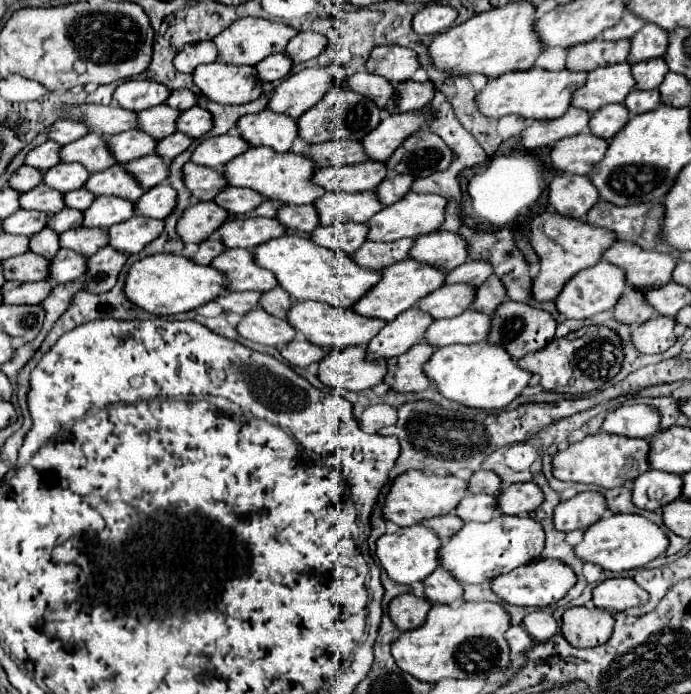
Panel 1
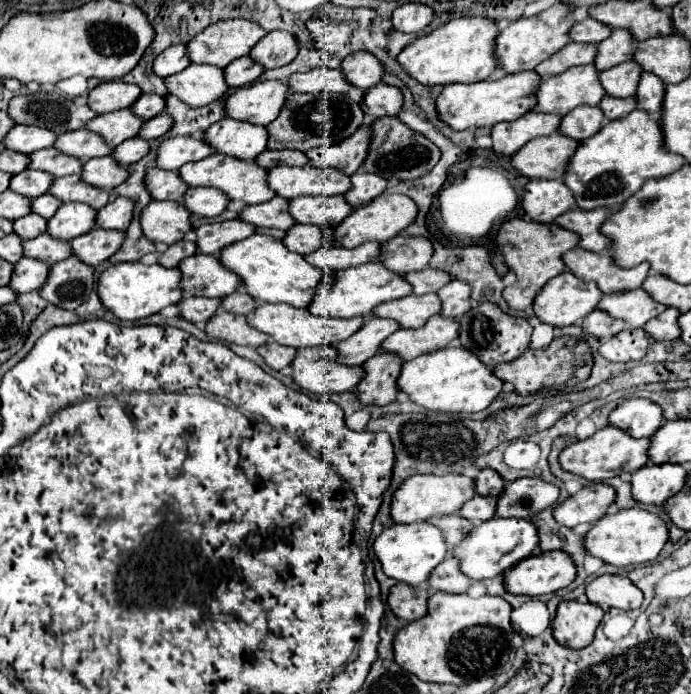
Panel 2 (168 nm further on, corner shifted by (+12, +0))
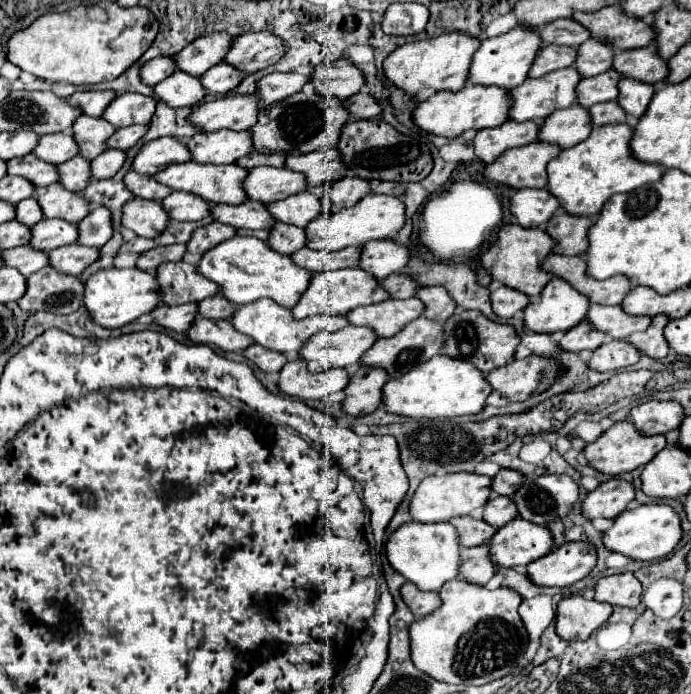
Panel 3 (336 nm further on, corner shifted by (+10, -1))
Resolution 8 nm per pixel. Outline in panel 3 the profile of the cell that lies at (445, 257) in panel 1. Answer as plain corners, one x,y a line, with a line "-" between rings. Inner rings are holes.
394,239
368,241
362,251
360,267
372,273
376,279
386,279
392,273
400,273
410,261
410,249

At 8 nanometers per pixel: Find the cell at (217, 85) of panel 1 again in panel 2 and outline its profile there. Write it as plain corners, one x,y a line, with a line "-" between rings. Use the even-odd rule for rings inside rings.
190,64
182,72
164,78
168,94
178,96
184,104
198,108
222,98
228,90
224,72
216,66

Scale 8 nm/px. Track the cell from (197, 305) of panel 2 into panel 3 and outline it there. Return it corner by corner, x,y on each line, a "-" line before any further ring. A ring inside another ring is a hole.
184,303
184,305
158,305
152,315
158,319
158,323
172,331
188,331
198,315
198,303

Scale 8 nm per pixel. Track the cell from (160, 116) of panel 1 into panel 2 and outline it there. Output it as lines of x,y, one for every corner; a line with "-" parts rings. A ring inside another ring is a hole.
124,108
124,110
116,110
116,112
110,112
110,114
96,116
96,118
88,120
88,126
84,126
84,128
102,136
102,140
108,142
108,146
114,148
120,142
134,138
136,132
140,130
142,122
144,122
142,118
134,116
128,108

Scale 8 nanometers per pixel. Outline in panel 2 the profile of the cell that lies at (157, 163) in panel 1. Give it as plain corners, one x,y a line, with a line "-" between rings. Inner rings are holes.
100,156
100,158
92,158
84,162
82,168
82,180
86,184
92,184
100,190
112,190
118,184
122,184
126,180
128,172
124,166
116,164
112,156

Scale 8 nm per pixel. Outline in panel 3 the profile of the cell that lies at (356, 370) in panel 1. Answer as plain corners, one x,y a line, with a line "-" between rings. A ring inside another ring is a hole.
302,359
288,361
278,379
278,387
282,393
298,399
324,399
340,389
344,389
350,381
350,373
346,369
328,369
322,373
310,373

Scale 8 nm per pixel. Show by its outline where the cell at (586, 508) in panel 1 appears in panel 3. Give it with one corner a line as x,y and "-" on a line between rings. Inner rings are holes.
608,479
606,483
600,483
594,491
586,495
580,511
586,519
596,519
596,517
614,519
626,509
626,505
632,499
634,499
632,483
620,479

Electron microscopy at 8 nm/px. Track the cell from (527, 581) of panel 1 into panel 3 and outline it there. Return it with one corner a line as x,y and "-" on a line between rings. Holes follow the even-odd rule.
562,545
542,559
532,561
526,567
528,579
540,587
570,587
586,577
596,565
596,553
592,545

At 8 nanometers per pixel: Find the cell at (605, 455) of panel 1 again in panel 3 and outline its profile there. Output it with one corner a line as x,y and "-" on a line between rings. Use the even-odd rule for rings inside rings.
618,421
606,433
602,433
594,443
590,443
590,445
584,447
584,457
586,457
586,461
588,461
590,467
594,467
596,471
600,471
604,475
614,477
614,475
620,475
620,473
626,473
626,471
634,471
638,467
644,467
664,447
666,447
666,437
664,435
646,437
646,435
640,435
634,429
632,423

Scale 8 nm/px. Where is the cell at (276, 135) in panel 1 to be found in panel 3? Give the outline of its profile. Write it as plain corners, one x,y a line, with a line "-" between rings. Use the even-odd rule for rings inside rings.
220,129
212,133
198,133
188,141
190,153
198,163
236,163
240,157
248,155
252,147
250,131
232,131

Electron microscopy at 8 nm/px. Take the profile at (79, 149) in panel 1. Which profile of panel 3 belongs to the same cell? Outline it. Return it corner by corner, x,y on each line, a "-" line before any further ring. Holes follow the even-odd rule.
28,153
26,157
16,157
8,161
8,175
18,175
28,181
32,181
36,187
40,185
52,185
60,179
58,167
38,159
34,153

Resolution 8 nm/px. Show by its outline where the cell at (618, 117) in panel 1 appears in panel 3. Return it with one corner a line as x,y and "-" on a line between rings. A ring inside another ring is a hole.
574,103
568,109
554,111
544,123
540,139
546,143
556,143
562,149
572,147
584,139
588,139
592,131
592,117
586,107

